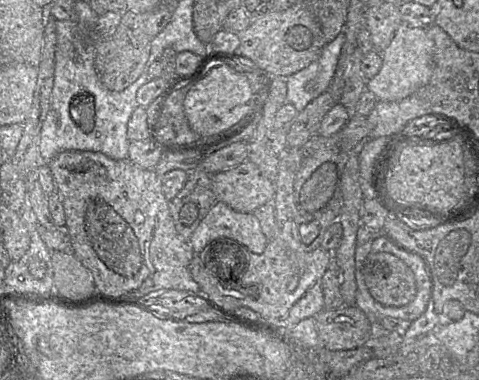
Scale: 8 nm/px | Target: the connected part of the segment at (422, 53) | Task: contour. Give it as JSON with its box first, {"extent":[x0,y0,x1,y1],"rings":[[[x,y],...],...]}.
{"extent":[366,23,434,102],"rings":[[[402,23],[390,45],[382,53],[383,63],[380,71],[372,79],[366,81],[366,90],[372,92],[378,101],[385,102],[396,102],[410,96],[429,82],[434,70],[433,55],[434,42],[427,36],[426,29],[410,27]]]}

